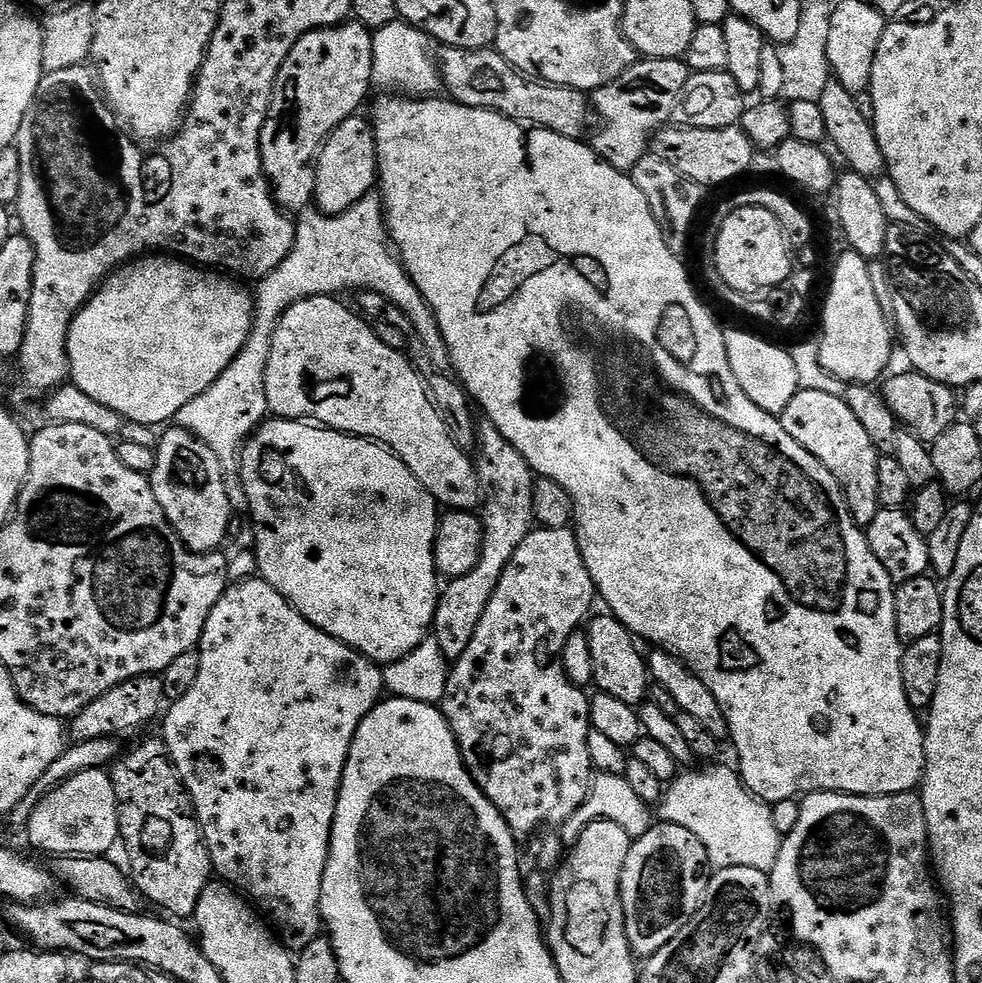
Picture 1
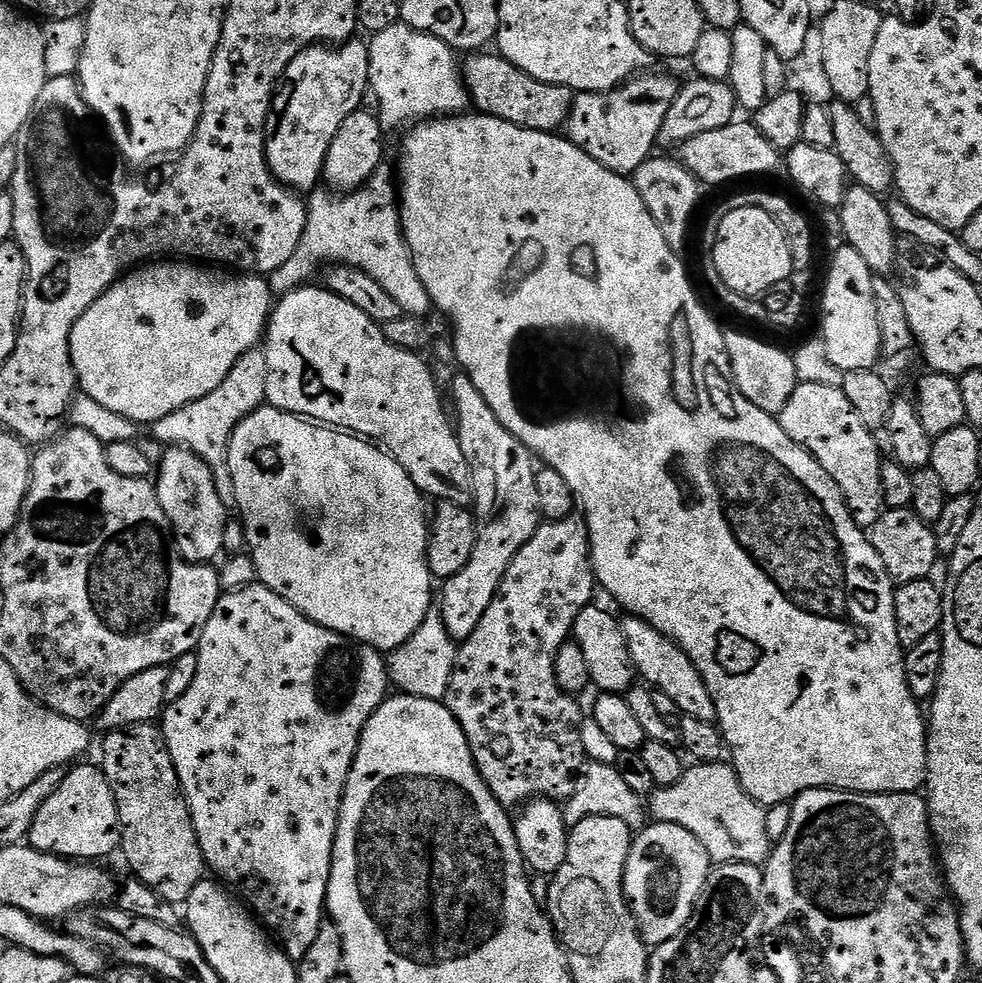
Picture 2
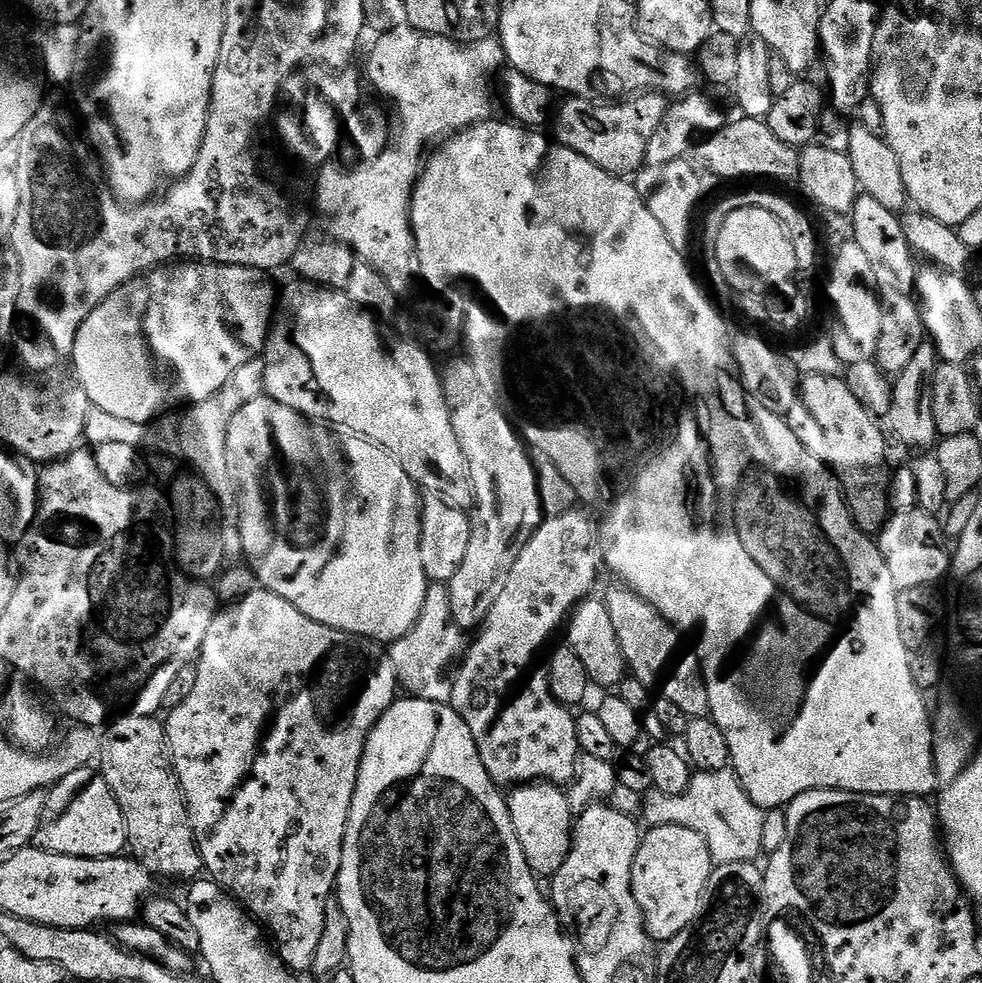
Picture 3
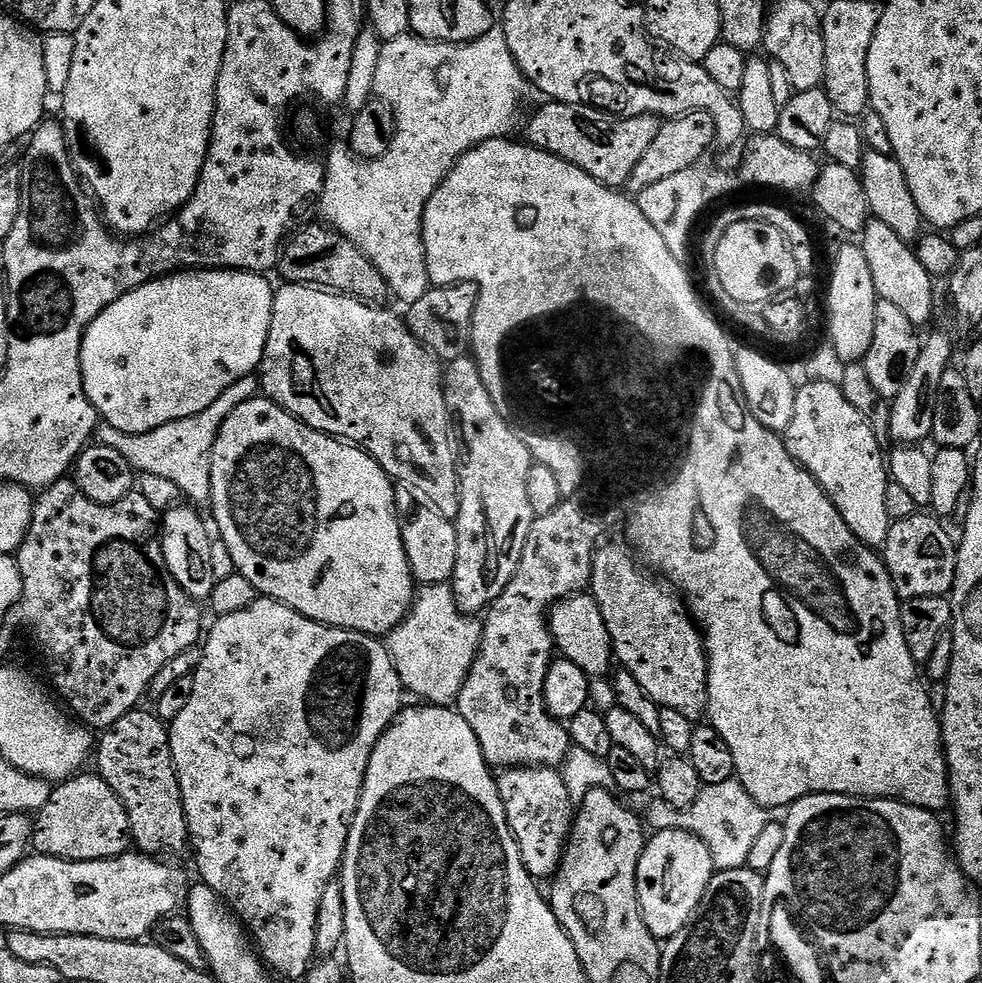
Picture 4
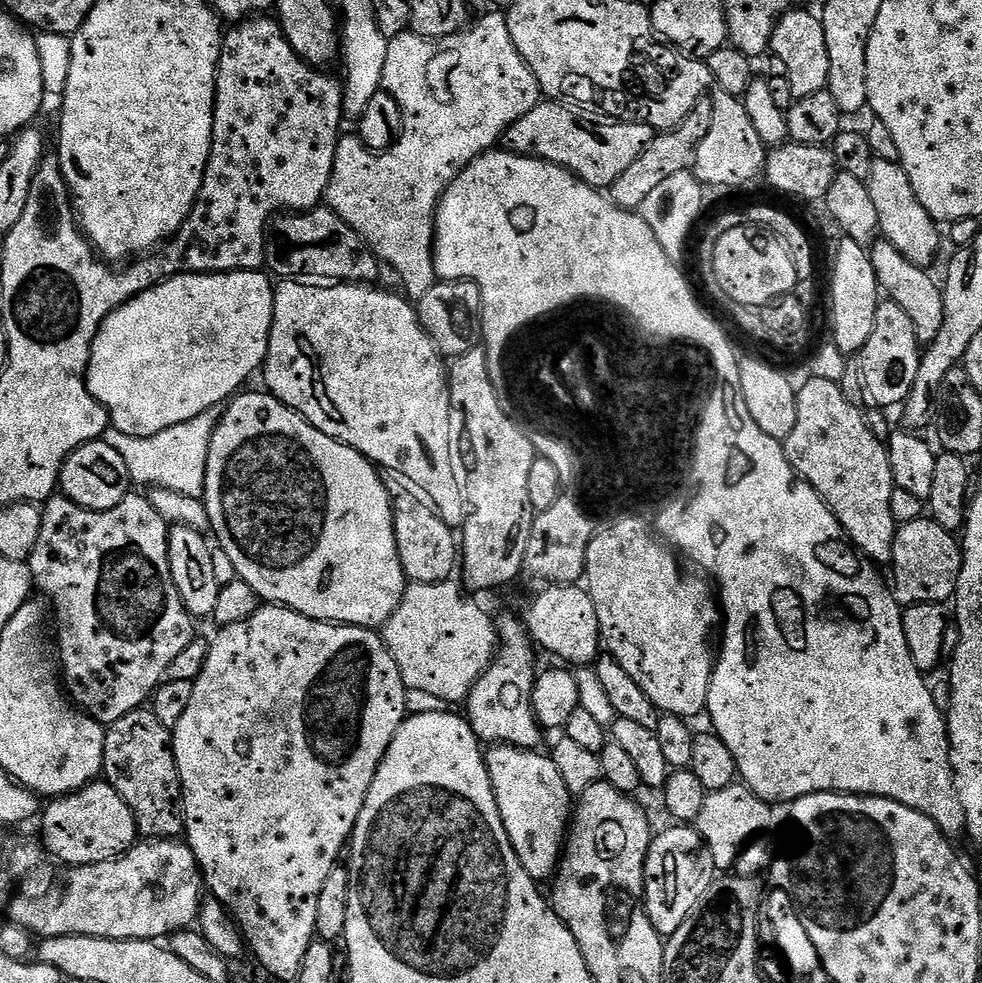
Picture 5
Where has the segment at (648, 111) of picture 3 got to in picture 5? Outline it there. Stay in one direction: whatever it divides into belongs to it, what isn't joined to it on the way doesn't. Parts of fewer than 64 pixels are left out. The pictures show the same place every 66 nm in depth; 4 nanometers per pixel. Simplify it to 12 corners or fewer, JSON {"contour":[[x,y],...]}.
{"contour":[[536,104],[507,151],[562,166],[592,188],[650,146],[649,124]]}

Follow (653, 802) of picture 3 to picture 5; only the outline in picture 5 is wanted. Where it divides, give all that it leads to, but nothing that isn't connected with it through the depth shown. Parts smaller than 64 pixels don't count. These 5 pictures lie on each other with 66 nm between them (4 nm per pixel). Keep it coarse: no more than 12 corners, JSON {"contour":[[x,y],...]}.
{"contour":[[743,782],[709,792],[694,827],[717,870],[771,826]]}

